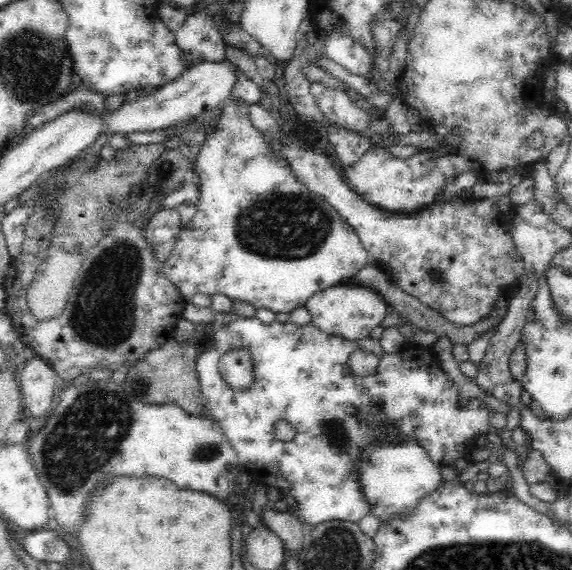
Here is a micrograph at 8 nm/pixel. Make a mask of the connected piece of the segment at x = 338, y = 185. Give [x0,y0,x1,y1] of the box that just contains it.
[267,135,523,326]

